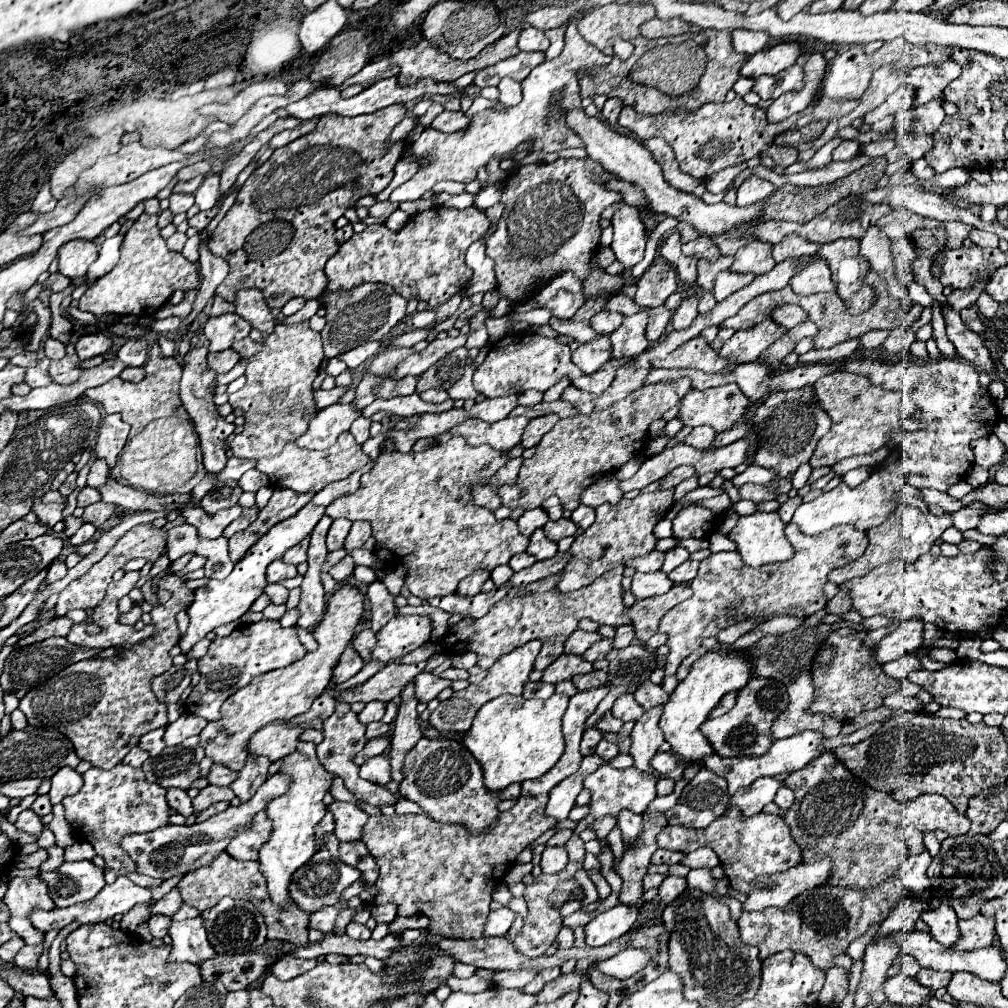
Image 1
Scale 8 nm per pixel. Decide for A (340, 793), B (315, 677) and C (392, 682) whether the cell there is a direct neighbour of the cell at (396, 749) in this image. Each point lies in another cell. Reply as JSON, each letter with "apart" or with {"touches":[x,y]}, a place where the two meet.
{"A":"apart","B":"apart","C":{"touches":[403,686]}}

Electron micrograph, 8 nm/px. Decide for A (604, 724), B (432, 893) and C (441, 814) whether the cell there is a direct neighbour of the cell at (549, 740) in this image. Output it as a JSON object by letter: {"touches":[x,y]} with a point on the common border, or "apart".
{"A":"apart","B":{"touches":[563,750]},"C":{"touches":[479,765]}}

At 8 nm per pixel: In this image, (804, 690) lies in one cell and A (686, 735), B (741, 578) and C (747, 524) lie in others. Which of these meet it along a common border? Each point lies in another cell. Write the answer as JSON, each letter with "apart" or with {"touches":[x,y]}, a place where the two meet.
{"A":{"touches":[750,662]},"B":{"touches":[813,613]},"C":"apart"}

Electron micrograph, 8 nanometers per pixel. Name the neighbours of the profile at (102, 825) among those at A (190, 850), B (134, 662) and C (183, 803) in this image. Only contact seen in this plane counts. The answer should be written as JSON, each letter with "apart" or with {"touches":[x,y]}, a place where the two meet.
{"A":{"touches":[131,858]},"B":{"touches":[107,769]},"C":{"touches":[166,800]}}

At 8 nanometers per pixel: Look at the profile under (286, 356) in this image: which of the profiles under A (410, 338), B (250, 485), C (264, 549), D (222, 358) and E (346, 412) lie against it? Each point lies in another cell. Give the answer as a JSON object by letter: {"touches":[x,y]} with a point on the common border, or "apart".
{"A":"apart","B":{"touches":[264,474]},"C":{"touches":[343,478]},"D":{"touches":[237,352]},"E":{"touches":[314,449]}}

